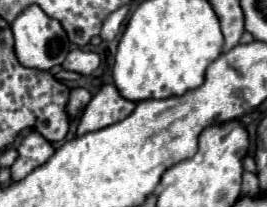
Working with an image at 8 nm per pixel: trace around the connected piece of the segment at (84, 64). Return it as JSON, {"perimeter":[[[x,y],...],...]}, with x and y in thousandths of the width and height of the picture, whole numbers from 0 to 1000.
{"perimeter":[[[266,242],[236,300],[243,338],[281,338],[296,357],[341,357],[378,304],[363,251],[311,251],[311,242]]]}

